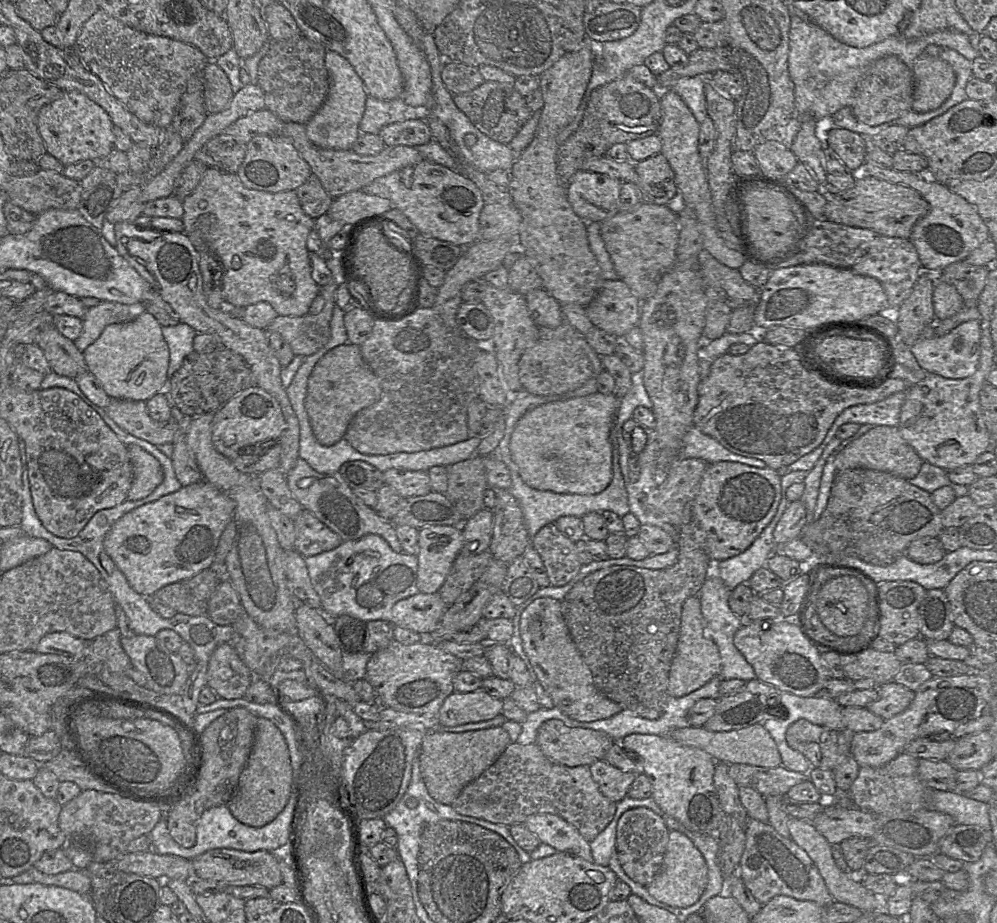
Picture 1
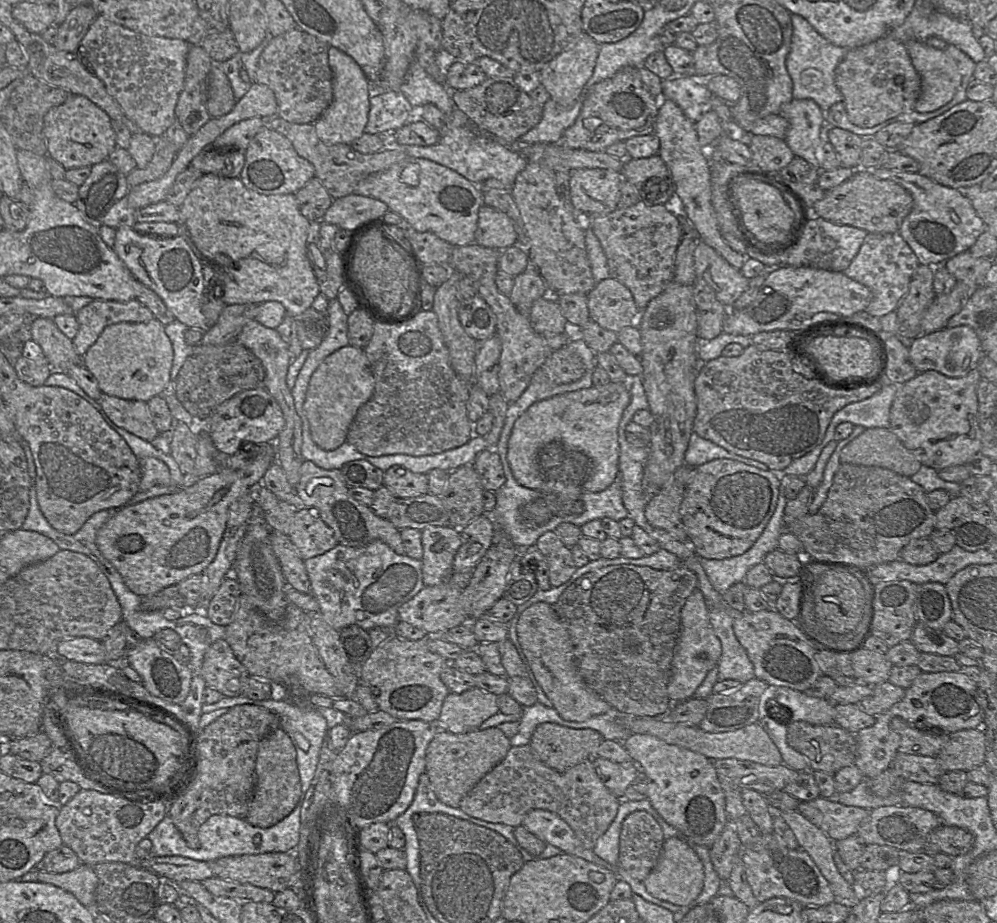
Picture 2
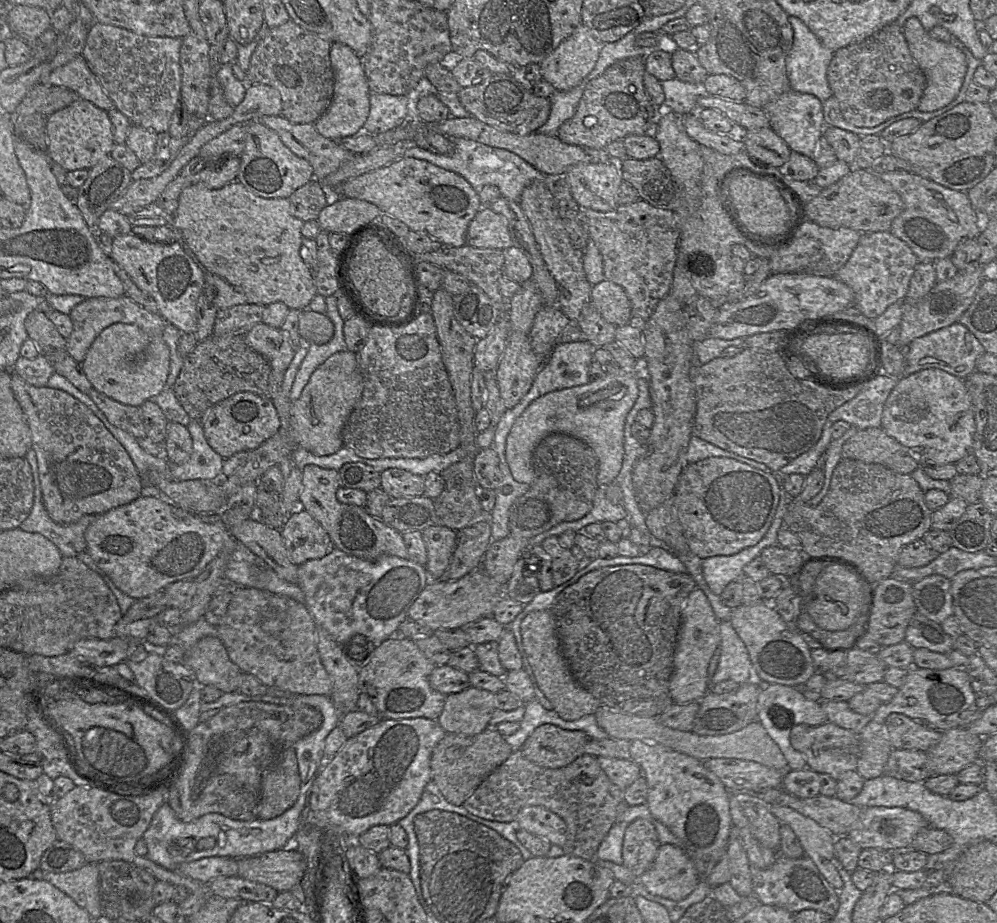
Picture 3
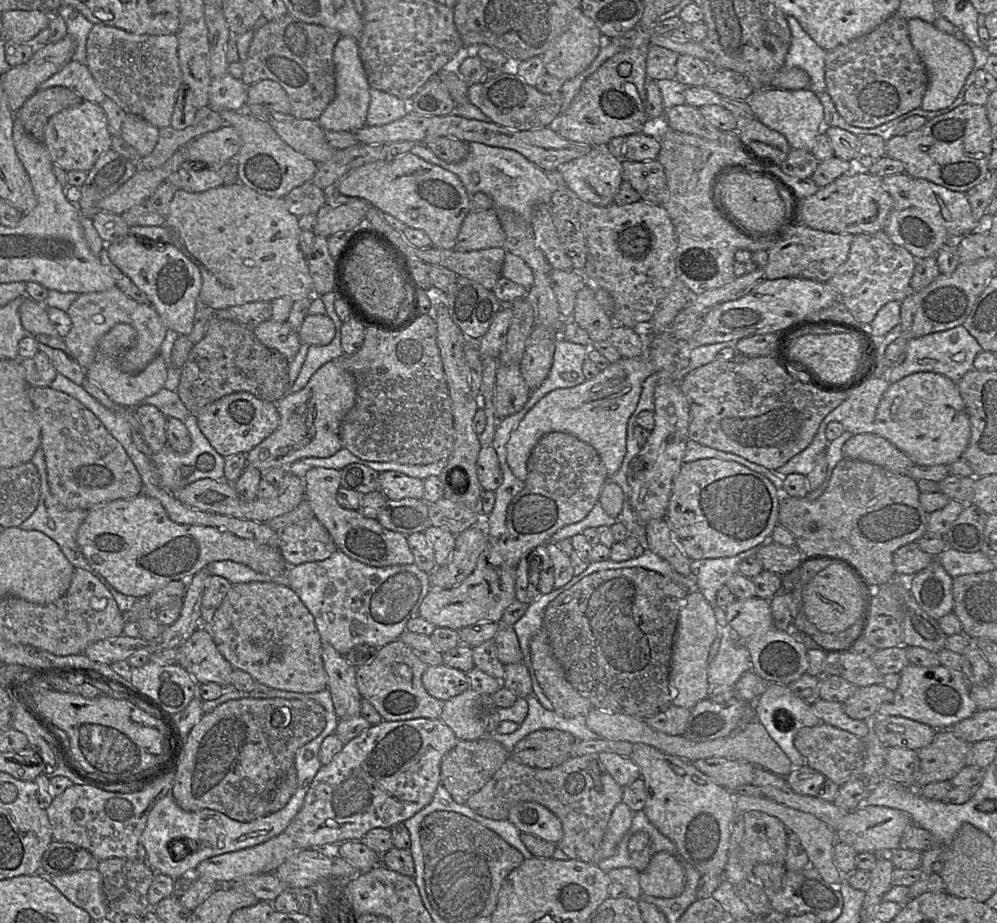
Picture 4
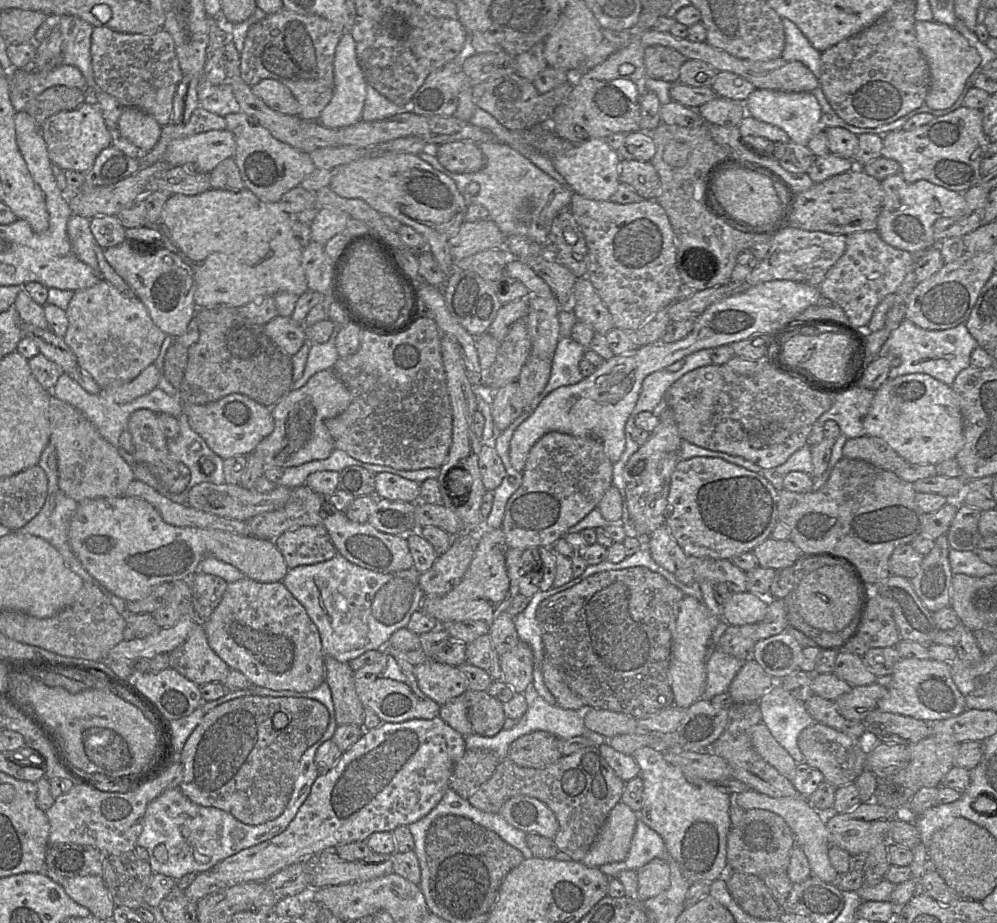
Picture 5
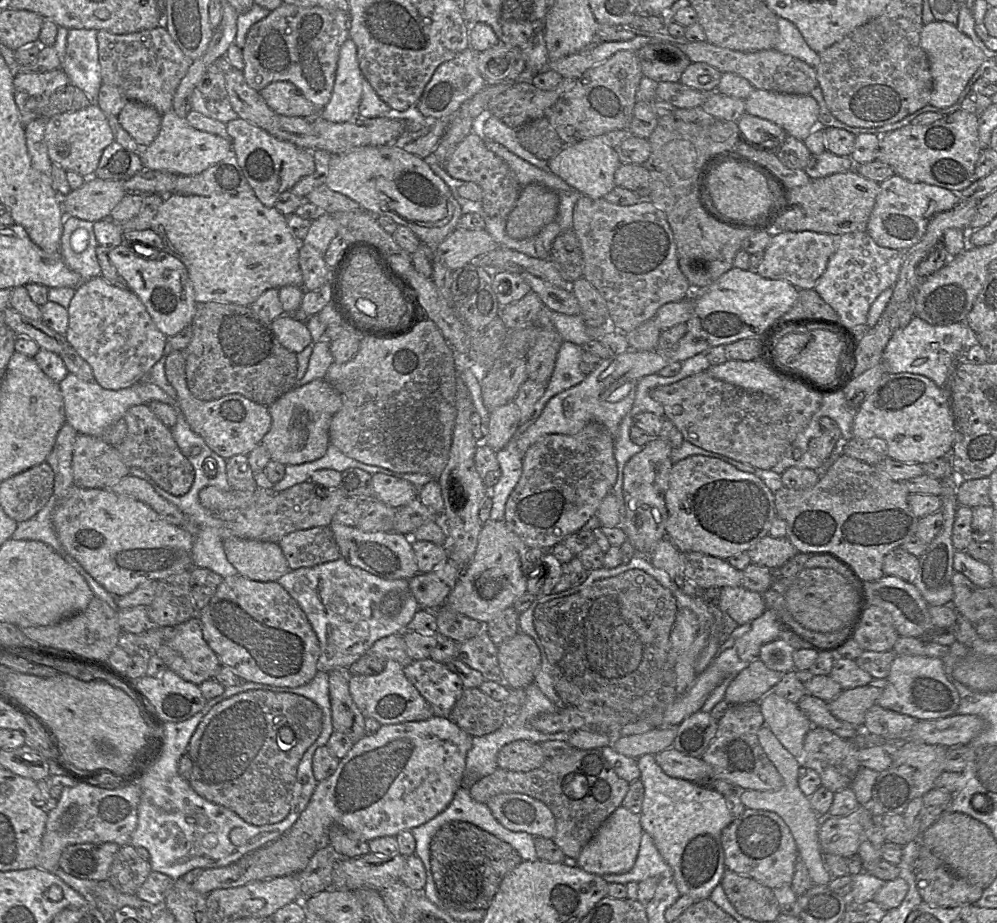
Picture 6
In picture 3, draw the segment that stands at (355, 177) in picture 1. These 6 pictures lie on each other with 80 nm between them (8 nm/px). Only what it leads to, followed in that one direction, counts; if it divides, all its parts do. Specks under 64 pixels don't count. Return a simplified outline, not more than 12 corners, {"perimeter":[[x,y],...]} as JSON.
{"perimeter":[[282,115],[260,121],[319,181],[357,154],[322,136],[313,123]]}

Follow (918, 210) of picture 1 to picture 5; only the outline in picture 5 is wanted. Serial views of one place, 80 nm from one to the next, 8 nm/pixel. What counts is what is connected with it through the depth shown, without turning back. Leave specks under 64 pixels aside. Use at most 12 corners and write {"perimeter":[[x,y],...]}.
{"perimeter":[[856,166],[796,192],[784,228],[877,230],[881,181]]}

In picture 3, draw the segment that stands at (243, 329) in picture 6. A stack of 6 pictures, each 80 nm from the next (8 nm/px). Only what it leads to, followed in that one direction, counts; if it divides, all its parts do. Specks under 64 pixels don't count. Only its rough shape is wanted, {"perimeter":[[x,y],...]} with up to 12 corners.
{"perimeter":[[244,335],[198,341],[172,391],[189,417],[237,392],[269,397]]}

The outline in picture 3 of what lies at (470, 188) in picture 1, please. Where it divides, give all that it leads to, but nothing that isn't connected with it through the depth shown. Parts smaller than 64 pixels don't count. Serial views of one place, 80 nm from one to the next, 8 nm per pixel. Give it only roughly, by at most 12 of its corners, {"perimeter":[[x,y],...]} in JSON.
{"perimeter":[[406,156],[339,193],[443,246],[482,207],[465,178]]}

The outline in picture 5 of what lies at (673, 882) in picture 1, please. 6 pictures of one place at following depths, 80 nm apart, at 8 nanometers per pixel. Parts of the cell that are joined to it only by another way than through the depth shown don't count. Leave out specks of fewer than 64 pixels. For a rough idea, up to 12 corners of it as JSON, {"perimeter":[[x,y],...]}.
{"perimeter":[[658,858],[637,870],[638,900],[670,885],[670,867]]}

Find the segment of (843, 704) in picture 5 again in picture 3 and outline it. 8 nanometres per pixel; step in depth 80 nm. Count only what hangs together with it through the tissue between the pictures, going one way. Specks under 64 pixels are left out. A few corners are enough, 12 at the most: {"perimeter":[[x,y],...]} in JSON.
{"perimeter":[[871,683],[848,700],[856,713],[872,716],[898,689]]}

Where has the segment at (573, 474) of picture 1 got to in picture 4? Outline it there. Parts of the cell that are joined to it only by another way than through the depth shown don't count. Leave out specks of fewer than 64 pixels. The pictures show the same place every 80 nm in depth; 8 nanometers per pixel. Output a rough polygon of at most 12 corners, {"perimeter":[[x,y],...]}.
{"perimeter":[[646,353],[548,393],[507,442],[526,480],[550,432],[591,445],[608,478],[626,454],[628,420],[655,372]]}

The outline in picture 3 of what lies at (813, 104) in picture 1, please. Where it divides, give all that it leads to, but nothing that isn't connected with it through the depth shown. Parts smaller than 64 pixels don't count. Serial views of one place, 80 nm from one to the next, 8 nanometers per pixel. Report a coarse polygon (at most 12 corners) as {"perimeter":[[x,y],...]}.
{"perimeter":[[798,17],[786,58],[790,89],[823,102],[833,95],[827,69],[834,52]]}

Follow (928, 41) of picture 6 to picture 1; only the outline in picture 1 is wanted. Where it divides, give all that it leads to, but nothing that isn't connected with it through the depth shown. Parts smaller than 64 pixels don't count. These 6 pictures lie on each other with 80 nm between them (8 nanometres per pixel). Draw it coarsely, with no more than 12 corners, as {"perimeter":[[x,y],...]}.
{"perimeter":[[923,52],[912,70],[912,109],[939,108],[954,89],[953,67]]}

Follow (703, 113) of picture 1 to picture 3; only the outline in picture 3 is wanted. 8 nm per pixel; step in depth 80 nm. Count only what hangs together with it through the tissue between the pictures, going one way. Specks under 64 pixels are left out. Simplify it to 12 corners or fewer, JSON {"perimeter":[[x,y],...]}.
{"perimeter":[[676,77],[660,83],[663,108],[679,116],[697,112],[703,83]]}

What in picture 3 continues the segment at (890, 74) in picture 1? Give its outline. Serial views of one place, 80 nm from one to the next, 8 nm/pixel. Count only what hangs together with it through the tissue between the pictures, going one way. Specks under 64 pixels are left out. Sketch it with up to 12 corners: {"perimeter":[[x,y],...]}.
{"perimeter":[[903,26],[836,50],[827,81],[844,119],[916,110],[927,78]]}

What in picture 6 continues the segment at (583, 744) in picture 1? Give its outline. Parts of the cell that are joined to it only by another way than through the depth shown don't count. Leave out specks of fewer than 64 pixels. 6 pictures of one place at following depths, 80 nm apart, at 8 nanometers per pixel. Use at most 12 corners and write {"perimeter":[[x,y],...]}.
{"perimeter":[[517,740],[497,756],[498,767],[516,772],[547,759],[540,744]]}

